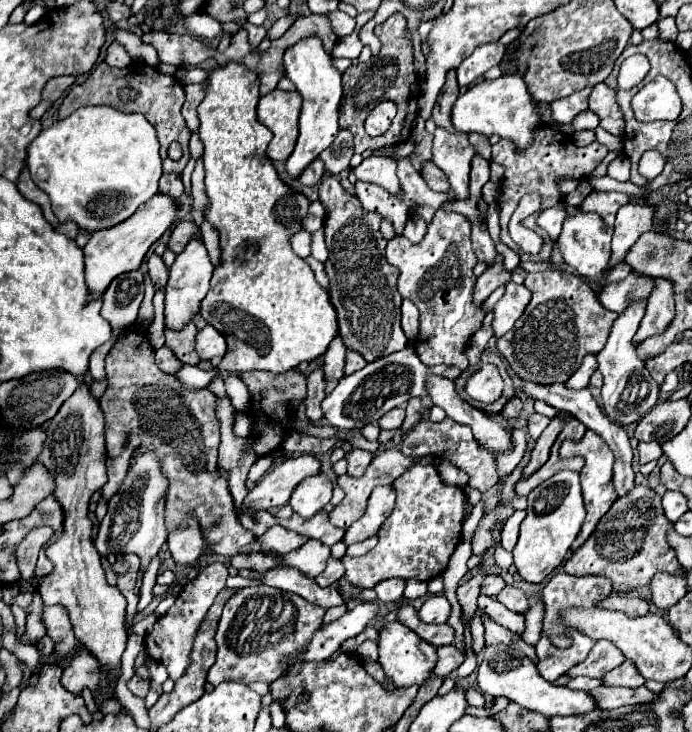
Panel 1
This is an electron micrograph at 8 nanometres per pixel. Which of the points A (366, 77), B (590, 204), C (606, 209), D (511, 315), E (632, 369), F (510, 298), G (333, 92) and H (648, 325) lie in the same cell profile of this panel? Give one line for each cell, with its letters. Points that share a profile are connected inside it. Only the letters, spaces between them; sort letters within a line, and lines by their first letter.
A
B C
D F
E
G
H

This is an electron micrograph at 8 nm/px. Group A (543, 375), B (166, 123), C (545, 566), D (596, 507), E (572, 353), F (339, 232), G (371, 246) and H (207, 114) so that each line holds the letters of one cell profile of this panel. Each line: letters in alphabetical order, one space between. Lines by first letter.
A E
B
C
D
F G
H

